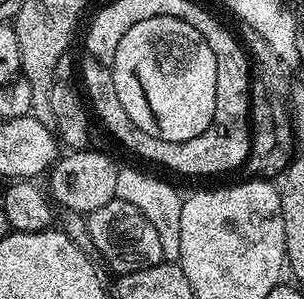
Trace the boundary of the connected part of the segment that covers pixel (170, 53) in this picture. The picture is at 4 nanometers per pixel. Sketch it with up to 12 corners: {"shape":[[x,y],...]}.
{"shape":[[184,19],[128,28],[124,112],[165,142],[216,112],[216,56]]}

